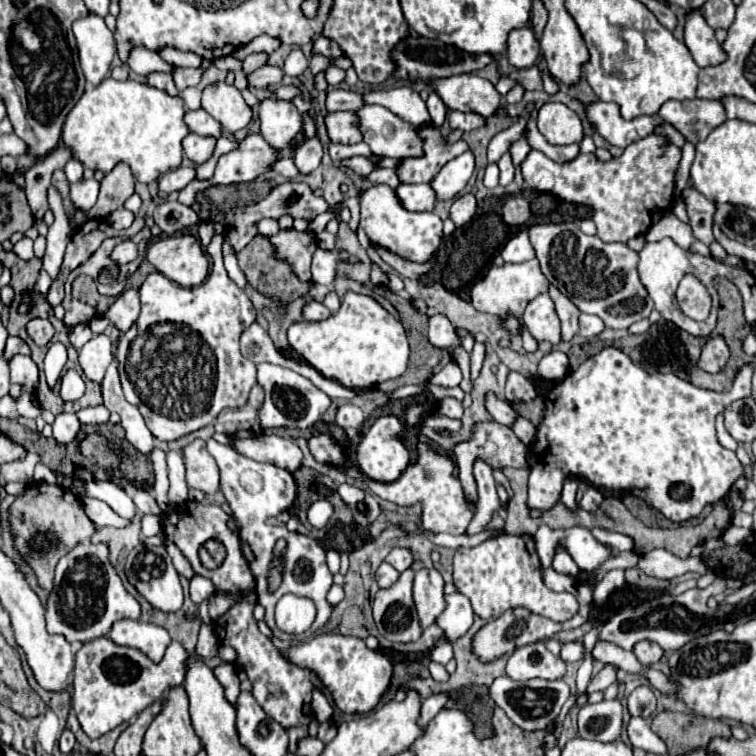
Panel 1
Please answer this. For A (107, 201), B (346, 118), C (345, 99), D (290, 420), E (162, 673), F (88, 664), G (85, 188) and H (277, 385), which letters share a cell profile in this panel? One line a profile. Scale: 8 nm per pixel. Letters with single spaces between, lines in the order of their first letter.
A
B
C
D H
E F
G

